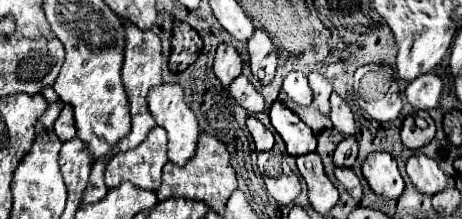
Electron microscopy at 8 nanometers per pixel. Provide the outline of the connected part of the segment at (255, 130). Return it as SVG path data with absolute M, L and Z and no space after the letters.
M249 117L247 119L247 129L249 133L253 135L253 141L255 141L255 147L257 151L271 151L273 145L275 145L275 139L273 139L273 133L255 117Z

